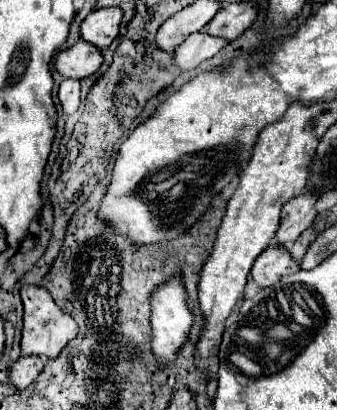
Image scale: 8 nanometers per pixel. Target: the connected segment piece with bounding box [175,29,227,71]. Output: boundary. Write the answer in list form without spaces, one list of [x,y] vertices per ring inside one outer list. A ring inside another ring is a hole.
[[[205,29],[189,35],[177,49],[177,65],[187,71],[187,69],[193,69],[197,67],[201,61],[213,57],[219,49],[223,49],[227,45],[227,39],[223,37],[215,37],[215,35],[209,35]]]

